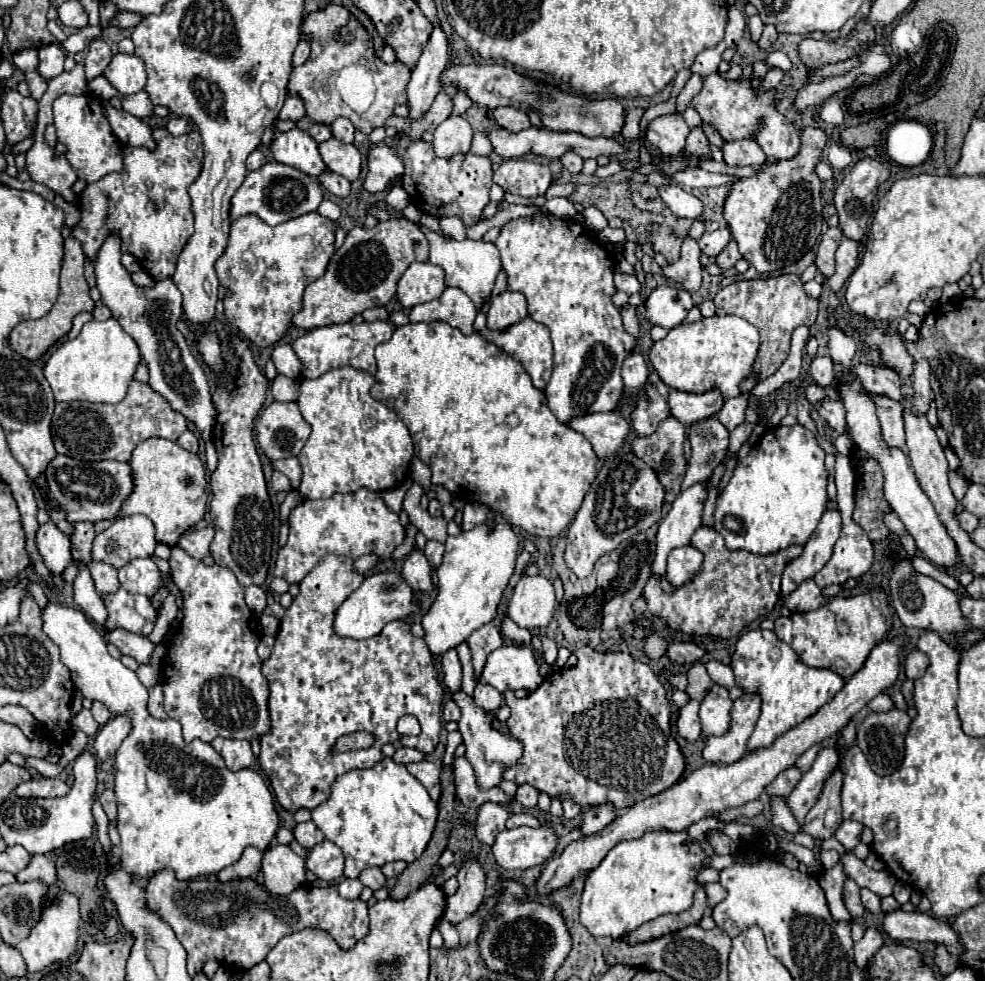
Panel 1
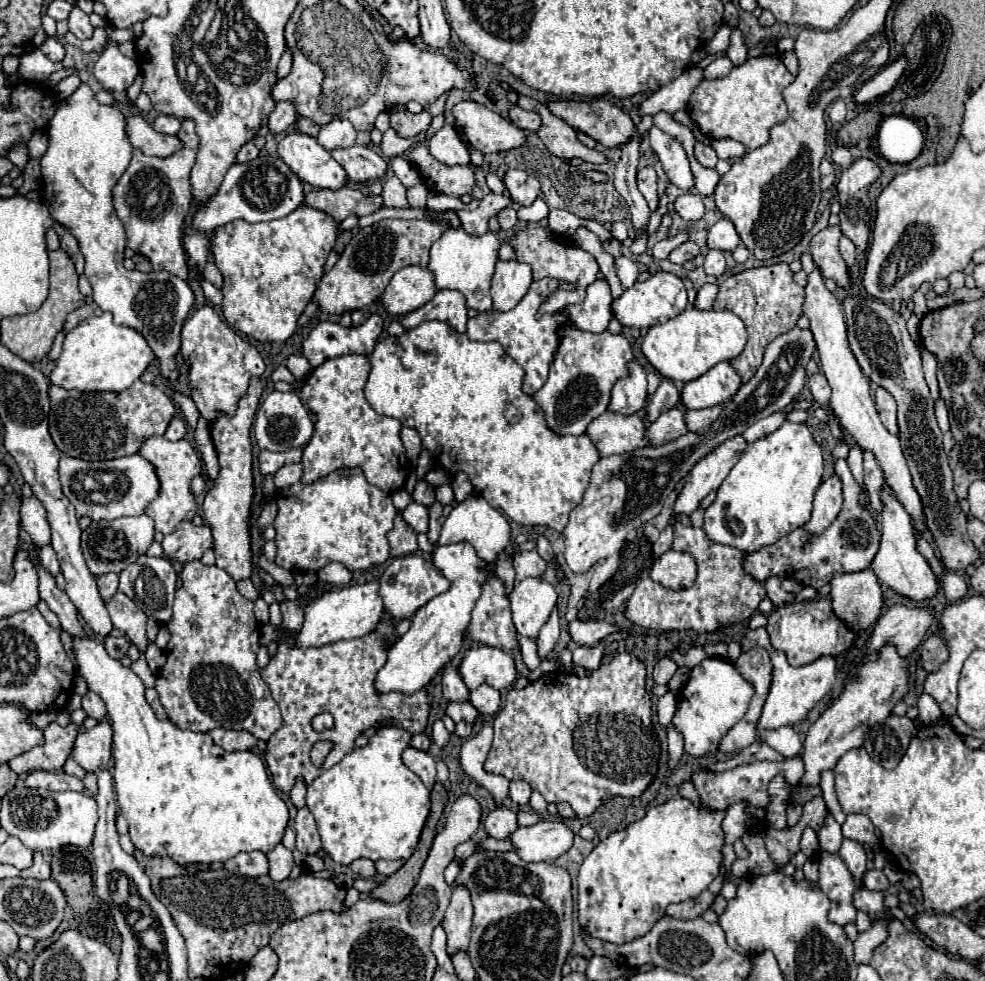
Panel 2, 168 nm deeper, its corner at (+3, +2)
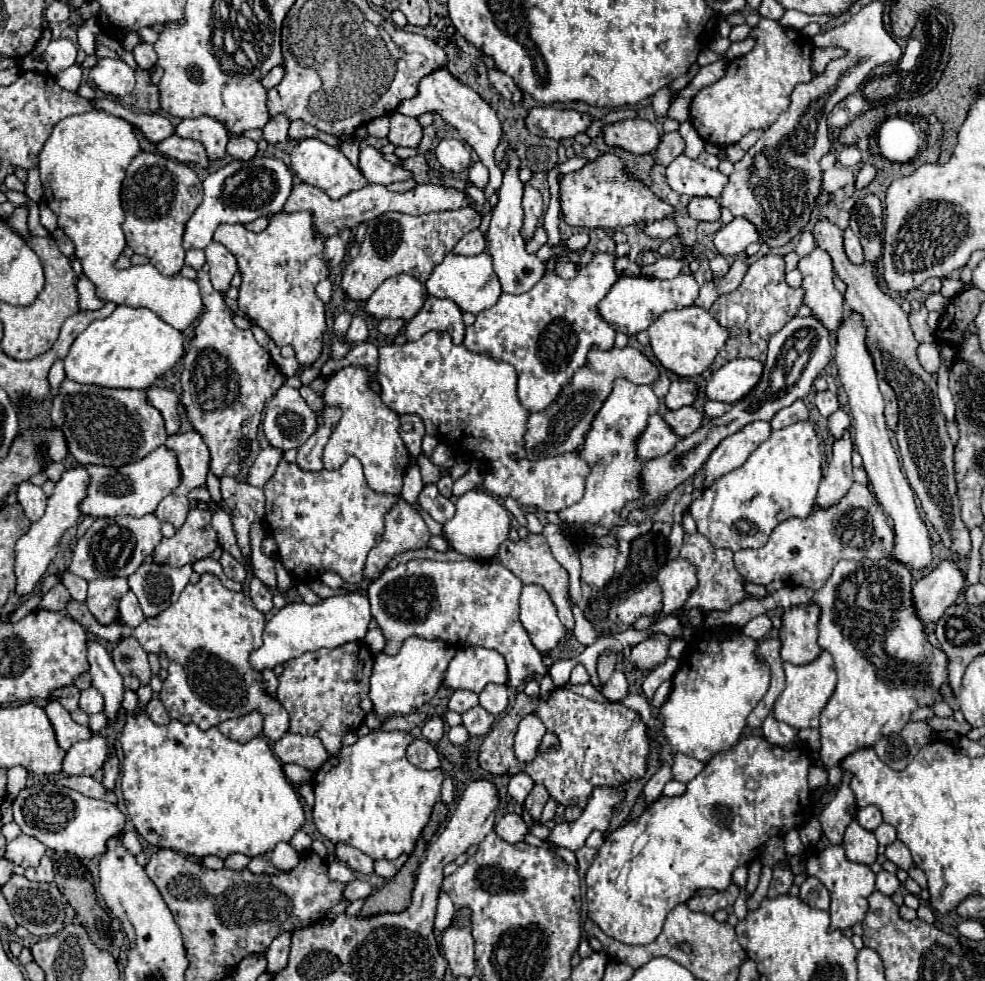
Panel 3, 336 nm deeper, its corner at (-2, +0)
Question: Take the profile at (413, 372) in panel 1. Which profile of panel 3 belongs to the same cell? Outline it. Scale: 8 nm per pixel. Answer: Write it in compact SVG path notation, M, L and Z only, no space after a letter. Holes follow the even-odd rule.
M428 332L416 342L406 342L402 346L388 344L380 348L378 380L382 386L382 402L396 414L418 414L424 420L426 434L434 436L438 442L446 444L452 454L464 456L466 460L484 460L486 472L484 488L494 492L494 496L512 496L522 506L542 508L544 512L560 512L566 506L572 506L582 500L584 482L590 466L578 458L578 452L568 452L556 458L544 458L530 462L524 454L524 432L528 422L528 412L516 396L516 370L508 362L496 362L490 356L474 354L462 344L456 346L448 332ZM512 454L518 454L520 460L514 460Z

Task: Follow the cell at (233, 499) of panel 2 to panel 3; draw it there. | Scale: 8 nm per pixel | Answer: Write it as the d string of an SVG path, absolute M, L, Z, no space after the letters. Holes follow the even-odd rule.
M228 552L222 554L220 564L222 564L222 568L224 568L224 572L226 572L228 578L232 578L232 580L236 580L236 582L244 582L244 580L246 580L246 570L244 570L244 566L242 566L240 562L236 562Z

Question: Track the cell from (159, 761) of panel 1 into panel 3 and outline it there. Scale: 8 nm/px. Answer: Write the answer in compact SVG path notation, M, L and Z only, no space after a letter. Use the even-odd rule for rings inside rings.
M126 690L124 692L124 700L122 700L122 708L126 710L126 716L128 718L126 718L126 726L122 730L122 736L120 736L120 744L122 744L122 750L124 750L122 782L120 784L122 784L124 798L126 798L126 808L128 808L130 820L134 822L138 834L144 836L152 846L178 850L178 852L184 852L186 856L194 856L194 858L204 858L206 854L214 854L218 858L226 858L228 854L234 854L234 852L240 852L240 854L246 854L246 856L260 856L260 854L266 854L268 850L272 850L278 842L290 842L290 838L302 828L302 824L306 820L304 808L300 804L300 798L298 798L294 786L288 782L288 778L286 778L286 774L282 770L282 762L274 756L274 750L270 748L270 742L266 738L256 736L256 738L248 740L246 744L240 744L240 742L234 742L234 740L222 736L216 726L212 726L210 730L200 730L192 722L190 724L182 724L178 720L172 720L166 726L158 726L158 724L154 724L148 718L148 714L144 710L140 712L140 716L134 716L136 706L138 706L136 692Z

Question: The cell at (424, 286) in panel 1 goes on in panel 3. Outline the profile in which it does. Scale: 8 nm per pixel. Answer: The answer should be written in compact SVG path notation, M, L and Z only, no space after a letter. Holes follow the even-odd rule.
M398 274L388 278L368 300L366 300L366 314L376 320L384 318L404 318L412 320L424 304L424 286L408 276Z

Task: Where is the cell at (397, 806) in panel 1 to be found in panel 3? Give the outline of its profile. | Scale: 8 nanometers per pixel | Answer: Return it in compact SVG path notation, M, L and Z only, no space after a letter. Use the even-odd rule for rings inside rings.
M376 730L358 738L356 744L344 746L340 754L330 756L318 768L318 772L312 776L312 788L316 794L314 824L320 830L320 834L324 834L332 844L346 842L368 854L372 860L396 860L400 854L410 854L414 850L414 844L422 828L426 826L434 804L440 800L444 772L442 768L420 770L414 764L410 764L404 754L410 742L412 736L408 732Z

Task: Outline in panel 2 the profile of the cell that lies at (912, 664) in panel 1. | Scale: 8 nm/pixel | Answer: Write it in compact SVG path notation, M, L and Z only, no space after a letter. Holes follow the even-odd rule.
M935 634L927 636L921 644L921 668L925 672L935 672L947 660L947 648Z

